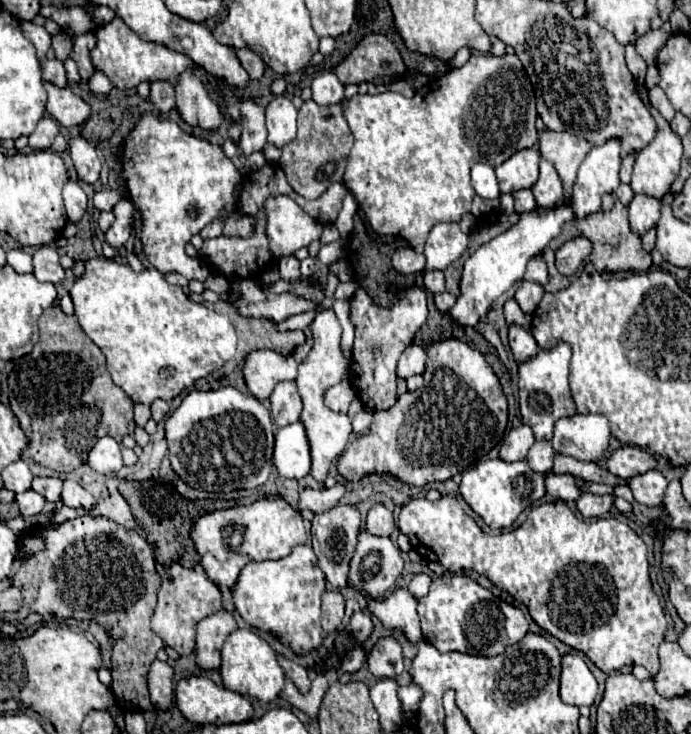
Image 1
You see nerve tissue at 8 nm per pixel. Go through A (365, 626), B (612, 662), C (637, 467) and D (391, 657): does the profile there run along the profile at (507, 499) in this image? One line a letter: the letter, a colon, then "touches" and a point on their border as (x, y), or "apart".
A: apart
B: touches (502, 529)
C: apart
D: apart

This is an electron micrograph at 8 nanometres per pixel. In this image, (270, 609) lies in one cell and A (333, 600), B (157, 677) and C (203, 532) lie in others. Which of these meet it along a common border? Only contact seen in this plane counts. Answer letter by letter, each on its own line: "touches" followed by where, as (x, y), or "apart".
A: touches (320, 612)
B: apart
C: touches (266, 559)

